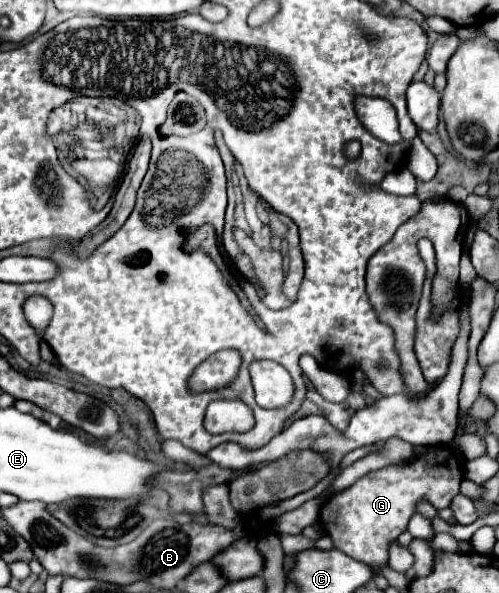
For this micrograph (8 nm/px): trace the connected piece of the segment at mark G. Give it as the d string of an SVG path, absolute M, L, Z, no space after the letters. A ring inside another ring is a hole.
M419 447L417 457L411 463L371 471L353 487L331 495L321 507L319 517L327 525L327 533L337 549L375 569L377 565L387 563L389 545L405 531L415 513L415 505L425 499L435 509L449 507L451 499L459 493L461 479L463 467L453 453L449 455L443 447ZM447 457L451 457L451 467L447 465Z

